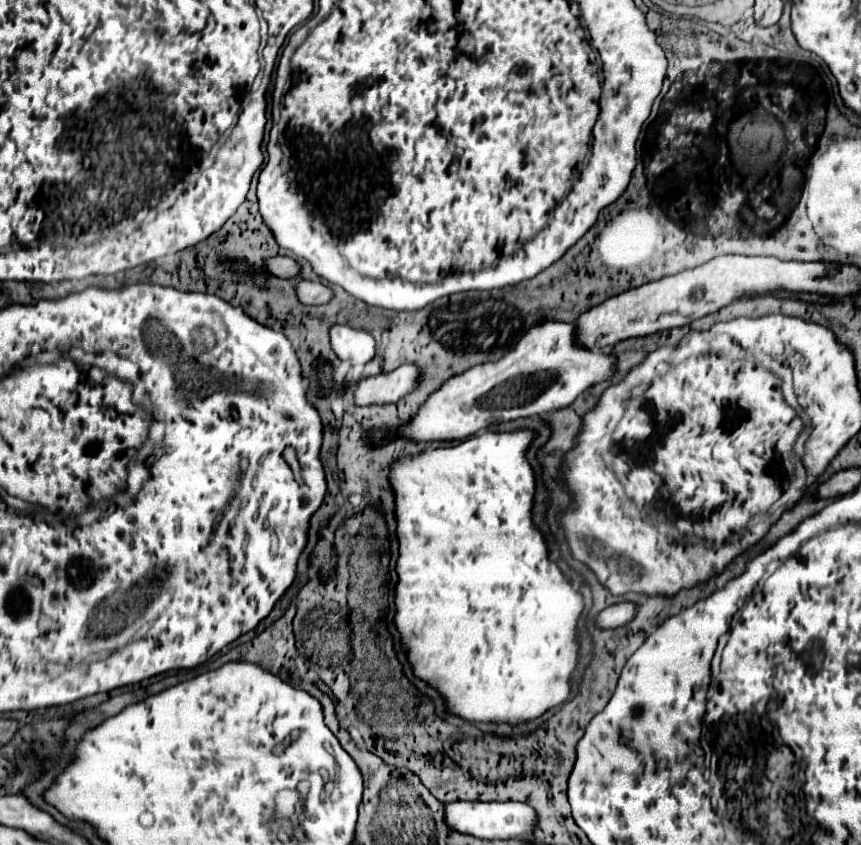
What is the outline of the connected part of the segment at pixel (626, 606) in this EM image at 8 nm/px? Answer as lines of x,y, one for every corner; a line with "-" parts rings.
620,602
620,604
614,604
606,610
602,610
596,616
596,624
600,628
618,628
620,624
628,624
628,620
632,620
632,616
636,616
636,604

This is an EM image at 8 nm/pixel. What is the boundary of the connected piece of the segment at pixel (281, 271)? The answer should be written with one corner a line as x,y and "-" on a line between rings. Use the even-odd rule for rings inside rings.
286,256
270,258
266,268
268,268
268,272
272,272
274,276
280,276
280,278
298,278
300,276
300,264

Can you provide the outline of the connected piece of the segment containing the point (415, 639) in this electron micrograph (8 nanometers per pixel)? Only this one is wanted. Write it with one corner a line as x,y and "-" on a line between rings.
528,428
512,430
512,432
488,432
482,436
472,436
460,442
454,448
434,448
414,456
404,456
404,460
396,460
392,464
392,494
394,494
394,514
396,514
396,536
400,542
400,556
396,562
398,582
394,588
394,626
400,634
400,646
406,654
406,660
412,668
412,674
434,688
444,704
446,712
458,716
468,722
478,724
508,724
520,726
538,720
550,708
562,704
570,696
570,680
578,666
578,590
564,576
564,572
550,560
550,548
532,518
534,508
534,490
536,490
536,474
528,462
528,450
536,440
536,432

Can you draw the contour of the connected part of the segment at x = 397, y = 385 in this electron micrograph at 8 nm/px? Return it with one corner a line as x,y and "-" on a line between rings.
404,364
388,374
378,374
354,384
354,400
360,406
366,404
388,404
406,396
418,382
418,368
414,364

